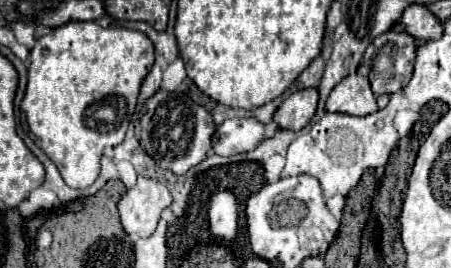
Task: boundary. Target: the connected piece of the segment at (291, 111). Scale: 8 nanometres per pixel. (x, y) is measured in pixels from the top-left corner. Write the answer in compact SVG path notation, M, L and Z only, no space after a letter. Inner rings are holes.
M315 88L299 90L291 94L273 114L273 122L279 130L301 130L317 110L319 94Z

